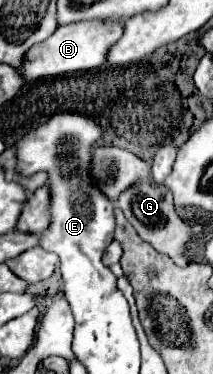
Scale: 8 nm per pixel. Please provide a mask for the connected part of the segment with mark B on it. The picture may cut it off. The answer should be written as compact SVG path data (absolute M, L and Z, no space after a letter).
M72 23L66 27L58 27L46 41L36 43L24 53L22 67L18 73L28 79L40 79L40 77L50 77L50 75L62 75L70 71L86 71L100 67L106 61L108 47L120 37L122 23Z

